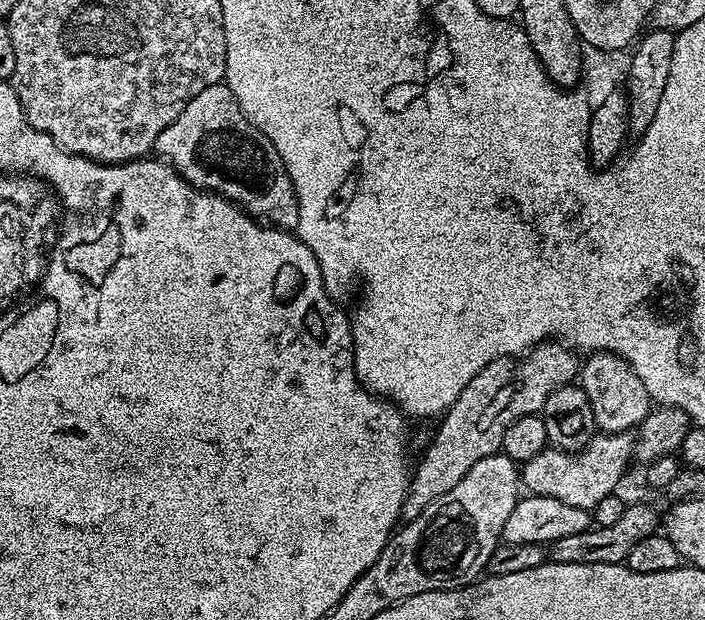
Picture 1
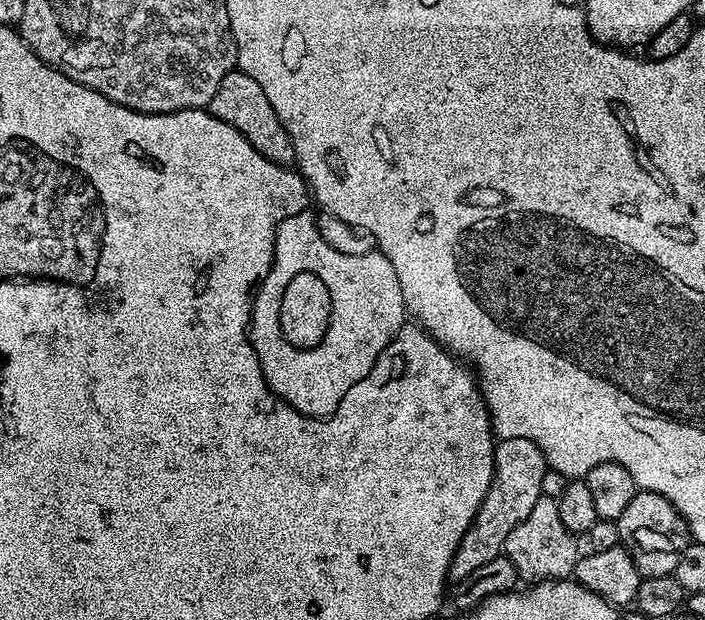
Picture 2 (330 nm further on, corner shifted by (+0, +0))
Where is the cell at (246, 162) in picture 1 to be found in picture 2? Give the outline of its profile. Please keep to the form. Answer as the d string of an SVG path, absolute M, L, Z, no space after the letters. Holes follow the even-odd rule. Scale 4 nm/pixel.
M234 70L222 78L222 86L218 86L218 94L209 102L206 109L211 116L234 126L258 150L258 154L265 156L270 162L292 166L296 163L294 142L290 142L290 134L286 134L286 126L278 122L278 114L274 114L274 106L266 99L266 93L254 78L245 72Z

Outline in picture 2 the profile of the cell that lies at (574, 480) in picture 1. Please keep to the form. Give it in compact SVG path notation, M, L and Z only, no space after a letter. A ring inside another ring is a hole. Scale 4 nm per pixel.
M540 495L530 514L526 514L526 518L522 518L522 522L510 530L510 538L506 538L504 543L503 555L515 566L517 577L524 579L525 576L528 579L525 581L562 580L575 573L578 559L576 540L574 533L566 530L566 525L562 523L556 501Z

